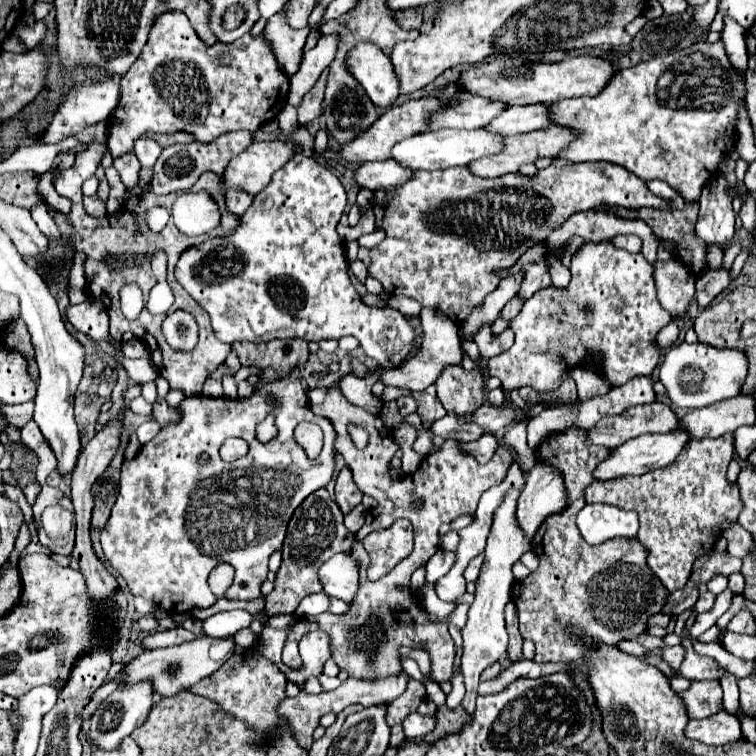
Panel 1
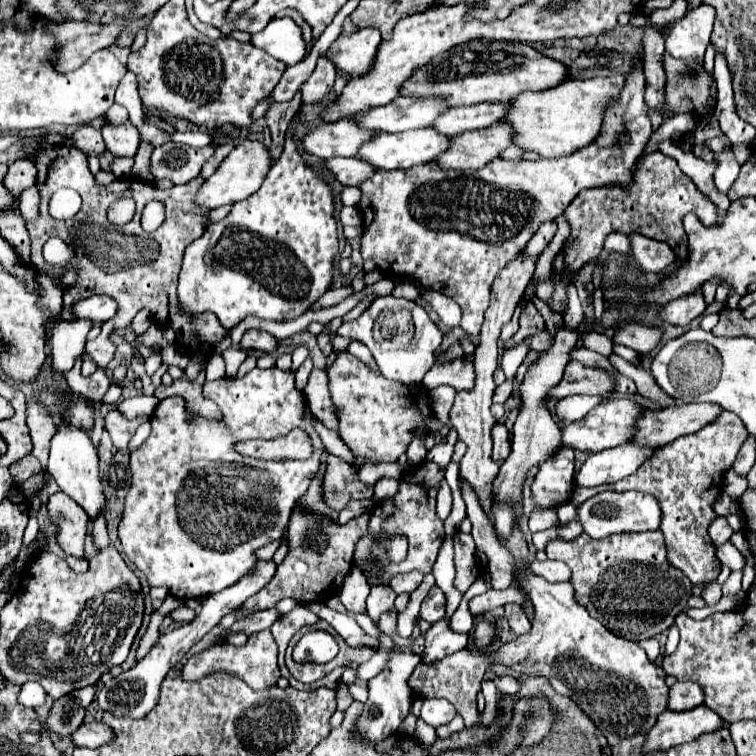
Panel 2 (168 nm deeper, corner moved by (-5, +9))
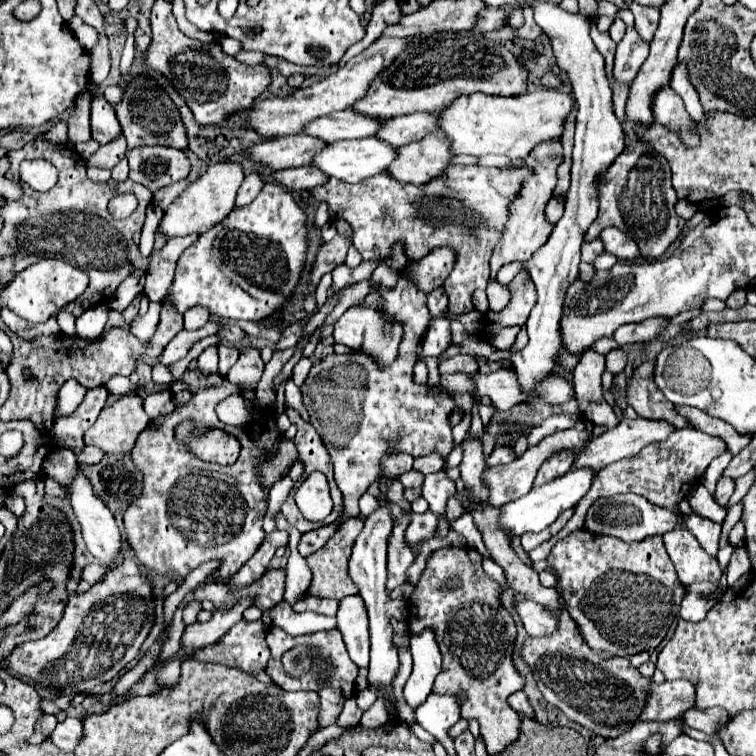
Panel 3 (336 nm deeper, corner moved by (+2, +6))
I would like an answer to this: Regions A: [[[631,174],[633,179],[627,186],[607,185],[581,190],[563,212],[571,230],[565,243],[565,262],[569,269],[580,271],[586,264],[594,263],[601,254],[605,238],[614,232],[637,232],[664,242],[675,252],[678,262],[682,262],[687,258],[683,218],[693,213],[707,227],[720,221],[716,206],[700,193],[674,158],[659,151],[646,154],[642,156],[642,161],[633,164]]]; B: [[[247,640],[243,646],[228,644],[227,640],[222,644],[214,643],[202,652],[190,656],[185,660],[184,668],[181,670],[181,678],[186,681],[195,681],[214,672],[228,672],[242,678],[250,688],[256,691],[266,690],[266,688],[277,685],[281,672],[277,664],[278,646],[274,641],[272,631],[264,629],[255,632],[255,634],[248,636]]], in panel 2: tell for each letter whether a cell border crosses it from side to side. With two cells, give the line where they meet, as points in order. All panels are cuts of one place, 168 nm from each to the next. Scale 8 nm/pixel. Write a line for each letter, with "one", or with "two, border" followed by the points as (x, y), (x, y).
A: one
B: one

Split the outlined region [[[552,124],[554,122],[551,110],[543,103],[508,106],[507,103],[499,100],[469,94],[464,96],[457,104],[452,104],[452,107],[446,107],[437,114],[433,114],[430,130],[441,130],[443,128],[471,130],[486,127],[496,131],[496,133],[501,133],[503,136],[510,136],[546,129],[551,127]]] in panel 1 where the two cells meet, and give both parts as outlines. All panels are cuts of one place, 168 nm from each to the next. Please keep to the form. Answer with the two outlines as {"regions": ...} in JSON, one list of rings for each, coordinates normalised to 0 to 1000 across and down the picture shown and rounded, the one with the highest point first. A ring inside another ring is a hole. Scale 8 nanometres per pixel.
{"regions":[[[[620,124],[604,138],[571,152],[569,172],[632,171],[651,164],[652,157],[672,144],[671,136]]],[[[718,136],[704,139],[672,140],[664,152],[652,157],[643,169],[663,176],[665,180],[685,179],[729,168],[731,153],[729,146]]]]}

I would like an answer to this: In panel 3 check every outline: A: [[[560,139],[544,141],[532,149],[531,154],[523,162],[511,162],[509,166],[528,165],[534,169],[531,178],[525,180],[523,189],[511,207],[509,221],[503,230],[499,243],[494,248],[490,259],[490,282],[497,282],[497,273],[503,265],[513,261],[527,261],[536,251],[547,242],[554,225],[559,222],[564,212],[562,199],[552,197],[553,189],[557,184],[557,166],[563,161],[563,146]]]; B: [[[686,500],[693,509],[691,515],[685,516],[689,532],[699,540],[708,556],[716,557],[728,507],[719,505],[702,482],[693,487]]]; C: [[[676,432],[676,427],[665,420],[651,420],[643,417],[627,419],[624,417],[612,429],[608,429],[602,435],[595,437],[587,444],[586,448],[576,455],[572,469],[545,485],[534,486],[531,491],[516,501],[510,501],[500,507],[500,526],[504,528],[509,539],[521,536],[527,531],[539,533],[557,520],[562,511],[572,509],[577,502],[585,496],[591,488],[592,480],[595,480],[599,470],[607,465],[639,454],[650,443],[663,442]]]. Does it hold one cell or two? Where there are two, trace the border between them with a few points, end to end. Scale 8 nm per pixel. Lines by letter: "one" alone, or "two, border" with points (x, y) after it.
A: two, border (551, 196), (544, 206), (543, 215), (553, 226)
B: two, border (693, 512), (706, 516), (721, 525)
C: two, border (572, 468), (590, 467), (597, 472)

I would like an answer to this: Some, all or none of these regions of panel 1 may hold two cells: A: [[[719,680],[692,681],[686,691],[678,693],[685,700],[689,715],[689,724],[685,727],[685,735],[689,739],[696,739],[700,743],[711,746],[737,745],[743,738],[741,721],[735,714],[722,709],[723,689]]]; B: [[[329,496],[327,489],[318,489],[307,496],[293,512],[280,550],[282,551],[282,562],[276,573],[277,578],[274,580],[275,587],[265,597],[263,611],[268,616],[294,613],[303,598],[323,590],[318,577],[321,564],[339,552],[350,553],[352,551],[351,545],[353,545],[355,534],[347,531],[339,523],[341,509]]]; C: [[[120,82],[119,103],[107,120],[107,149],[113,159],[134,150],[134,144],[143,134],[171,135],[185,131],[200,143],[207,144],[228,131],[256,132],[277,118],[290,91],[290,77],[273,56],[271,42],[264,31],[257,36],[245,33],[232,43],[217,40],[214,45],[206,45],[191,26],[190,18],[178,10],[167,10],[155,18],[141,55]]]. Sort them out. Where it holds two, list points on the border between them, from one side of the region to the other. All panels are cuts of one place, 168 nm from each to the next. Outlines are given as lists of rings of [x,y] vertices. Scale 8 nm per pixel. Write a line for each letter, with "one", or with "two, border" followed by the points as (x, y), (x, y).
A: two, border (722, 710), (704, 718), (690, 719)
B: one
C: one

